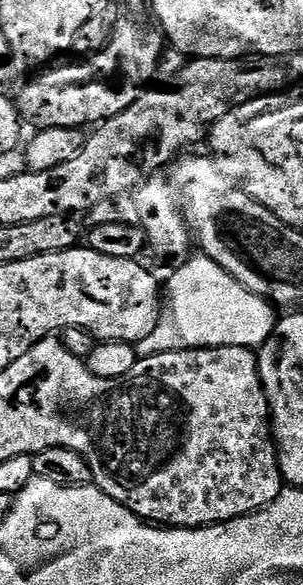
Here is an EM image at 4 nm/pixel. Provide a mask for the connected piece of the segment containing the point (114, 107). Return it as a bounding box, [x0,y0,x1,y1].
[16,17,165,130]

